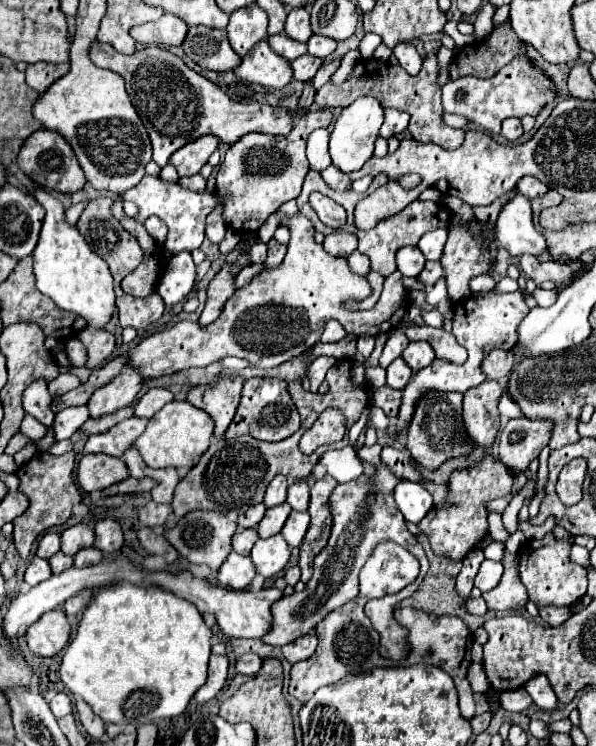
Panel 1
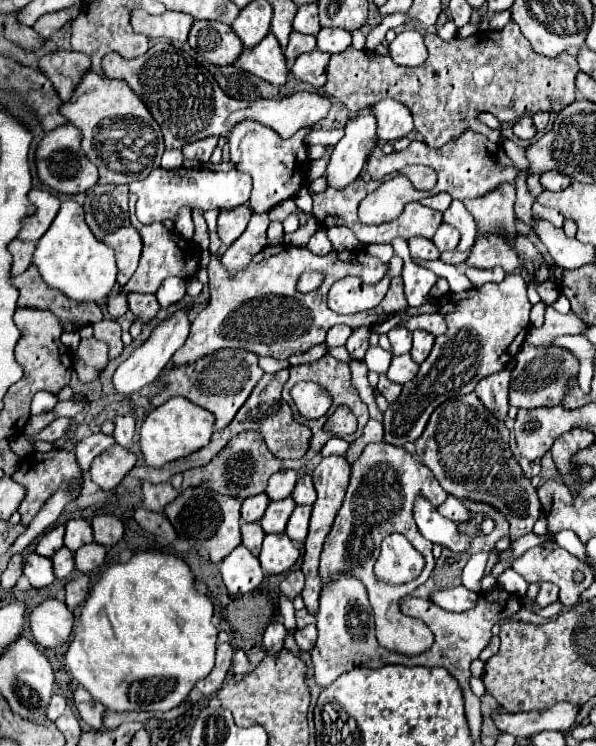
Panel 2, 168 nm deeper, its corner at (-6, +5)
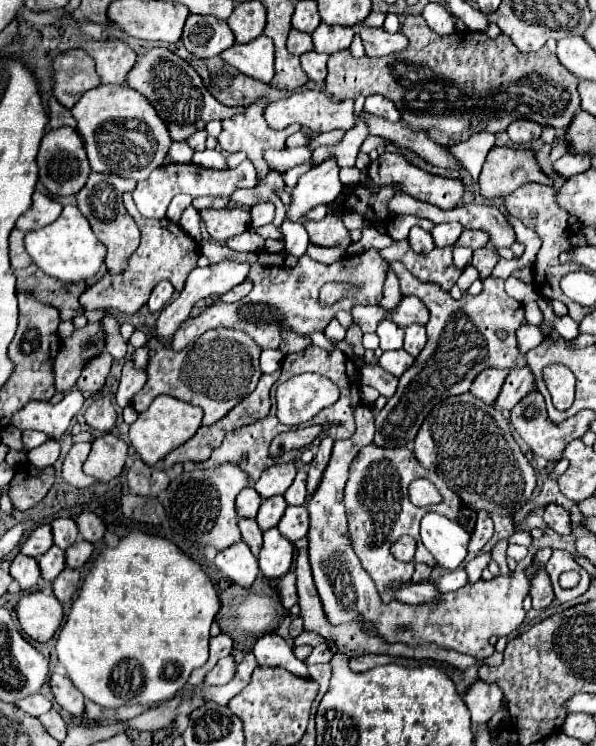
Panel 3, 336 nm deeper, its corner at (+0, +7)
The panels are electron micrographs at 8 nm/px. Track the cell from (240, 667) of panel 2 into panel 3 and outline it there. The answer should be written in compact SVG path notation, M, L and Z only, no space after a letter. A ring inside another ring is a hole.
M226 656L222 658L214 670L208 672L208 678L204 680L204 684L214 684L214 686L220 686L220 684L228 684L232 678L236 676L236 662L232 656Z

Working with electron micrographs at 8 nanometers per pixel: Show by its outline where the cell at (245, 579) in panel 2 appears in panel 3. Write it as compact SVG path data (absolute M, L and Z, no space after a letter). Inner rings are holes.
M236 542L214 558L216 568L234 584L250 586L258 576L258 560L244 542Z

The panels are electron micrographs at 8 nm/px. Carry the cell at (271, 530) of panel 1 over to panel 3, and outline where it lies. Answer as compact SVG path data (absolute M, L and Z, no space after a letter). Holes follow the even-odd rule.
M272 496L270 500L264 500L262 506L260 506L260 512L258 512L258 516L256 516L256 522L258 522L260 530L274 528L274 526L280 522L286 506L288 506L288 504L286 504L284 496Z

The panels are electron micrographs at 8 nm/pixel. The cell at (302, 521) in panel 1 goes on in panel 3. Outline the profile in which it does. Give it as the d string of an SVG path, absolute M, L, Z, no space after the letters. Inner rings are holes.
M288 506L282 520L278 522L278 530L292 542L298 542L308 532L308 512L306 506Z

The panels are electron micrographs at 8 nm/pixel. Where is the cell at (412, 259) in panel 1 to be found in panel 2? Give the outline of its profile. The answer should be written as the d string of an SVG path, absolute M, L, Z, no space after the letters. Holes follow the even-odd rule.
M414 236L412 240L408 240L408 244L410 244L410 254L412 254L414 258L422 258L422 260L436 260L436 258L440 258L438 248L436 248L434 242L428 240L428 238Z

